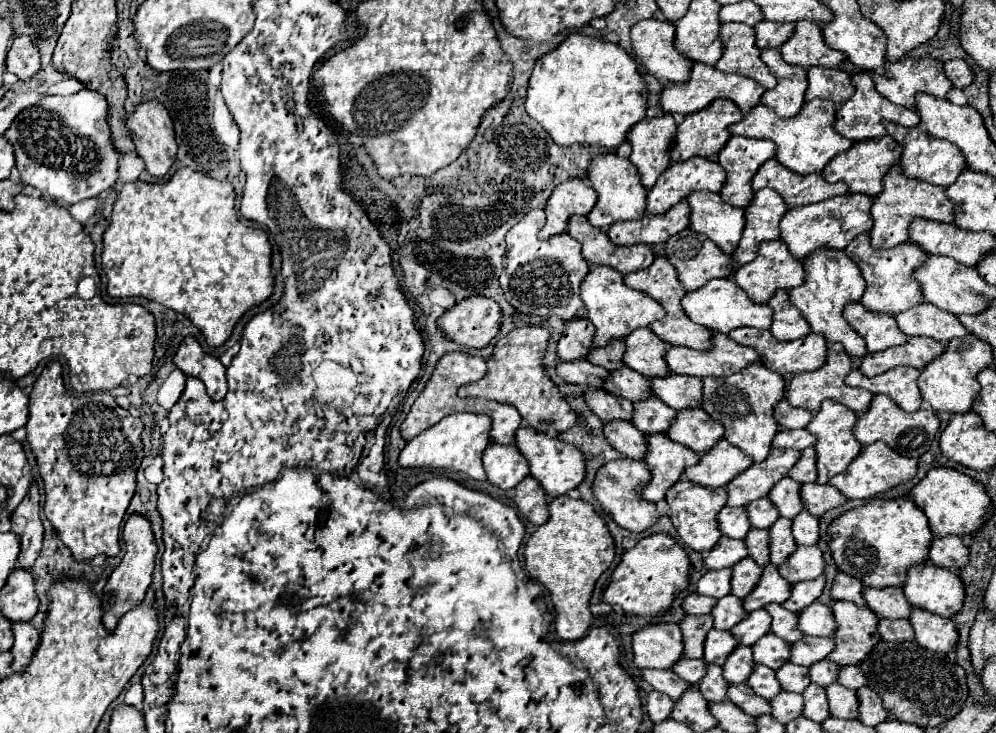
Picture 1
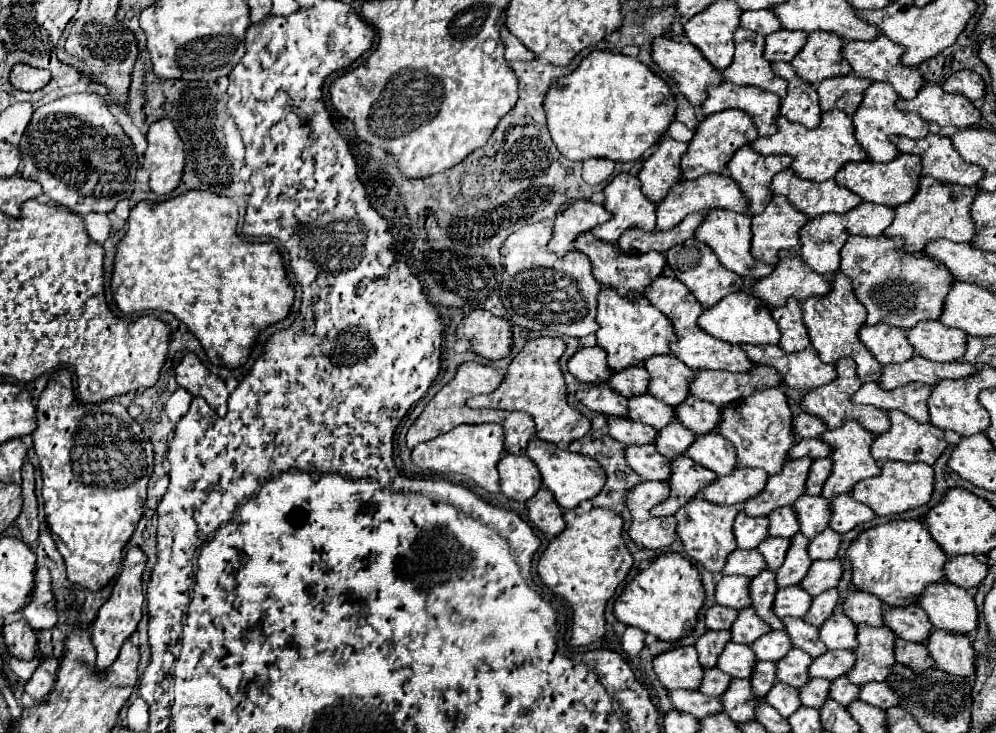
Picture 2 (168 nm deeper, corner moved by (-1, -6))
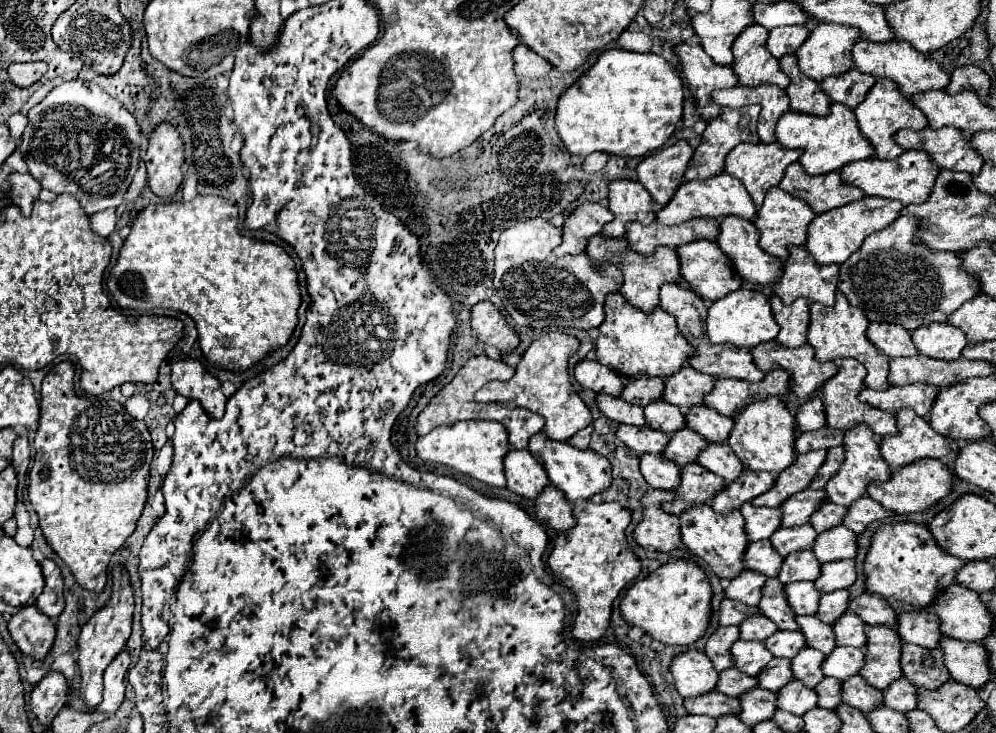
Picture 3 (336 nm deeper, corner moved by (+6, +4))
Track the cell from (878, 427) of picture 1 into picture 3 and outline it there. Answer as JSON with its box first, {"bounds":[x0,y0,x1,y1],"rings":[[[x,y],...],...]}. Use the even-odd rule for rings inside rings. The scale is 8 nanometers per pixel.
{"bounds":[880,410,960,470],"rings":[[[900,410],[896,420],[898,420],[898,434],[884,438],[882,446],[880,446],[882,458],[888,462],[888,466],[892,470],[900,470],[916,460],[922,460],[922,458],[936,458],[936,460],[944,460],[948,464],[952,464],[956,460],[960,450],[952,448],[950,438],[938,436],[938,432],[934,432],[934,428],[930,428],[930,424],[924,418],[916,416],[912,410]]]}

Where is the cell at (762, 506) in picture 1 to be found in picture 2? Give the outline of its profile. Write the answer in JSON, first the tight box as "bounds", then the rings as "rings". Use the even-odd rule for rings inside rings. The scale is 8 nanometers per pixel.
{"bounds":[767,506,799,538],"rings":[[[781,506],[773,510],[773,514],[769,514],[767,518],[769,518],[769,536],[789,538],[795,532],[799,532],[799,522],[791,506]]]}

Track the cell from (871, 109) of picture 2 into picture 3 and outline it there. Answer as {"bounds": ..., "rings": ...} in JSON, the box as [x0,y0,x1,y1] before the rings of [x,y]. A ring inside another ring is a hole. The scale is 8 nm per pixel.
{"bounds":[854,78,928,160],"rings":[[[878,78],[874,88],[866,94],[866,100],[862,104],[858,104],[854,108],[856,118],[858,118],[858,126],[862,130],[862,134],[872,142],[872,146],[876,148],[876,156],[882,160],[894,160],[898,158],[904,150],[894,142],[894,134],[902,128],[912,128],[912,130],[922,130],[928,126],[926,116],[922,114],[920,108],[916,108],[906,96],[902,96],[902,92],[898,90],[896,82],[888,80],[888,78]]]}

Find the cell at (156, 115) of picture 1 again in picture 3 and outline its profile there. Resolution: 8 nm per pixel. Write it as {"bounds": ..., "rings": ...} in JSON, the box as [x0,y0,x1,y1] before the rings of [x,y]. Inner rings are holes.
{"bounds":[144,124,184,198],"rings":[[[172,124],[154,130],[144,162],[150,190],[160,198],[172,198],[184,180],[184,142]]]}

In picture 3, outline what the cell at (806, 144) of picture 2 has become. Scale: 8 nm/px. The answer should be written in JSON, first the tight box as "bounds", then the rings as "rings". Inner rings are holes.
{"bounds":[776,104,874,176],"rings":[[[832,104],[828,116],[812,116],[802,112],[786,112],[778,124],[776,124],[776,140],[784,148],[802,148],[802,160],[800,164],[806,168],[810,176],[828,174],[834,170],[844,168],[850,162],[866,160],[874,156],[874,146],[868,138],[862,136],[854,110],[846,108],[844,104]]]}

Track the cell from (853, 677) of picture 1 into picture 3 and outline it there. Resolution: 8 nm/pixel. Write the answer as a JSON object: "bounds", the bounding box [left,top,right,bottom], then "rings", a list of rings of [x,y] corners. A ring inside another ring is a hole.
{"bounds":[886,678,918,712],"rings":[[[906,678],[896,680],[890,684],[886,690],[886,706],[898,712],[910,712],[918,710],[918,696],[916,696],[916,686],[910,684]]]}

